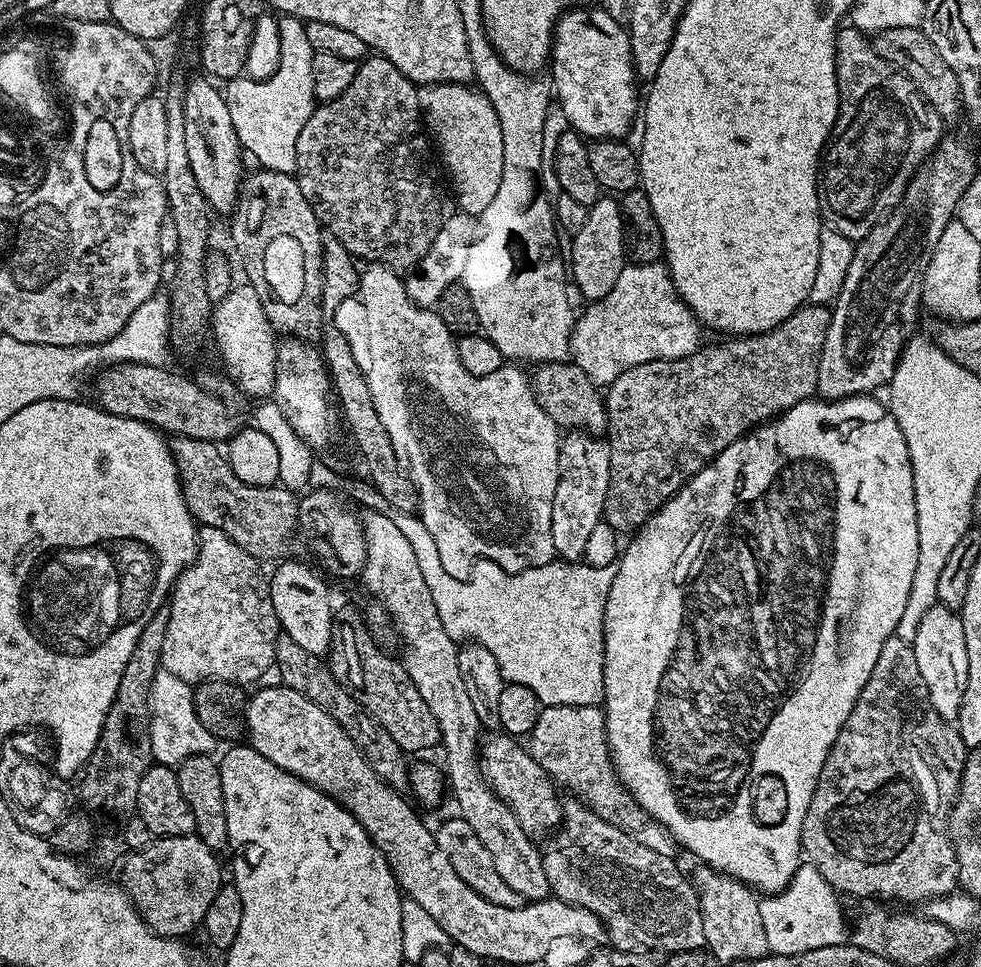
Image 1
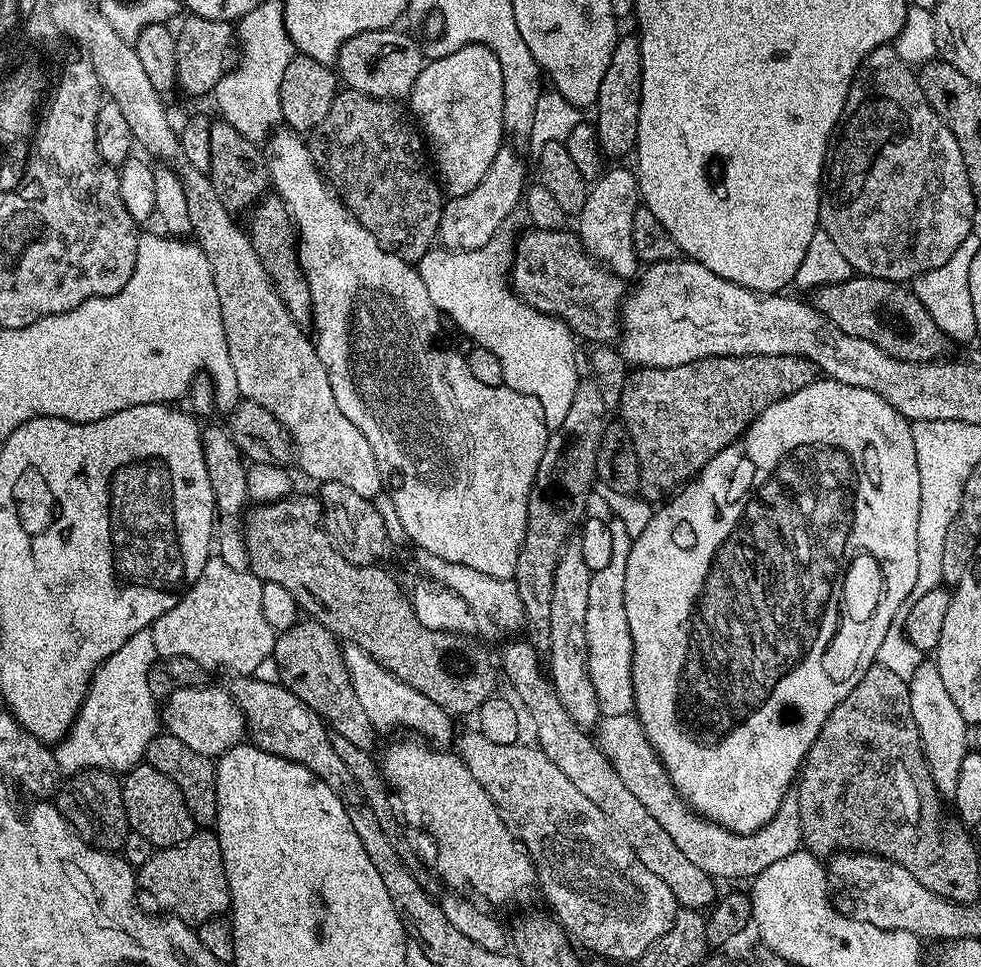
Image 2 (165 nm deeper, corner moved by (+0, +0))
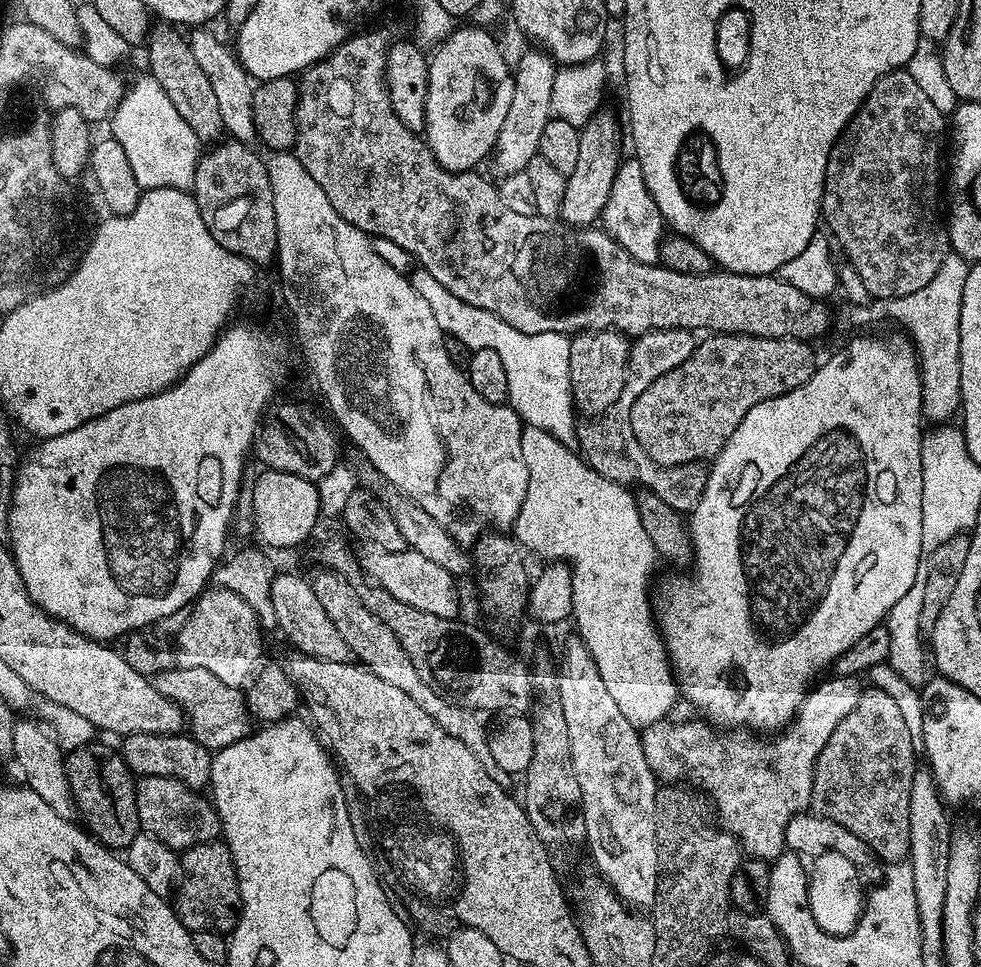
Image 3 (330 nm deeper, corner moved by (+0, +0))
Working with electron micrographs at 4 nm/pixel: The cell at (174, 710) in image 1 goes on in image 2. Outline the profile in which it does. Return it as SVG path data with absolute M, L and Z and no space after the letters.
M145 630L126 638L97 668L71 730L55 745L56 765L61 773L104 768L123 774L144 760L145 750L162 728L162 712L159 707L156 709L158 700L152 695L148 681L157 659L154 638L151 631Z

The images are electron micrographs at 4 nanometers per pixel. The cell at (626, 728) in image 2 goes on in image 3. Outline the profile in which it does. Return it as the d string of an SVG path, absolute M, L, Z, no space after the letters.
M833 675L831 679L821 679L809 691L787 728L773 735L776 736L773 740L763 740L760 737L763 735L752 730L728 730L721 734L711 723L700 718L696 718L693 724L675 724L672 718L659 720L657 724L643 729L640 738L646 762L650 762L650 770L656 775L657 781L693 780L688 782L711 801L715 815L716 812L720 815L719 823L740 841L741 849L753 860L774 861L786 851L784 839L790 818L801 815L812 803L818 754L822 754L826 742L830 742L830 734L838 730L838 722L842 722L842 718L846 718L846 714L850 714L850 710L858 706L861 685L856 685L857 681L850 676Z

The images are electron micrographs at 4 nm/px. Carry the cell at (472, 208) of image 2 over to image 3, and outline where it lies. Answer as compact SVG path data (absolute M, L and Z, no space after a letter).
M532 50L536 52L524 52L520 56L520 61L514 64L512 81L514 82L514 98L510 98L510 111L502 121L502 130L498 130L498 142L490 157L490 165L497 172L497 177L513 176L525 171L530 162L530 158L538 155L540 143L542 142L542 130L546 122L552 119L550 110L550 93L554 87L554 74L558 71L558 65L547 52L543 50Z

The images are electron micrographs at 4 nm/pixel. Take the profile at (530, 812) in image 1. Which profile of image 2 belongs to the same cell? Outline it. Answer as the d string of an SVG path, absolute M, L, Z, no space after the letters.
M345 643L342 651L346 662L346 670L350 674L350 682L354 686L354 692L358 694L358 702L362 702L362 710L366 710L366 718L371 722L373 728L377 730L383 730L383 728L409 728L412 731L409 733L415 734L433 745L448 746L451 745L448 744L451 740L453 743L453 717L442 706L430 702L430 698L426 698L426 694L418 694L418 690L414 690L406 682L399 680L395 674L385 670L369 652L362 650L356 644Z

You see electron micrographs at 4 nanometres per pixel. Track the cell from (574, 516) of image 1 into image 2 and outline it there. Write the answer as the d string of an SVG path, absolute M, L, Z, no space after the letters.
M569 542L565 544L564 552L558 558L558 566L554 570L554 602L550 604L550 622L552 633L550 634L550 638L548 639L548 647L546 649L546 654L549 654L550 656L549 660L547 656L547 665L549 662L549 664L552 666L552 672L550 668L550 679L552 686L556 689L556 693L558 694L558 698L562 702L562 706L566 706L566 714L570 714L570 718L574 718L576 725L578 725L579 728L583 728L585 730L595 729L602 719L600 703L598 702L598 694L594 690L594 682L592 681L590 674L588 673L588 635L586 634L586 610L587 607L590 606L590 582L592 581L592 573L592 569L586 564L585 558L583 558L583 552L580 549L579 543Z

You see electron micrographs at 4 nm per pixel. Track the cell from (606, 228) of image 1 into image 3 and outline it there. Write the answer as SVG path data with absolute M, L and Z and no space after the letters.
M634 158L621 159L614 174L614 186L610 186L610 198L604 207L602 227L605 232L638 262L656 264L660 259L660 241L666 235L666 225L650 190L646 190L646 178L642 178L642 166Z

